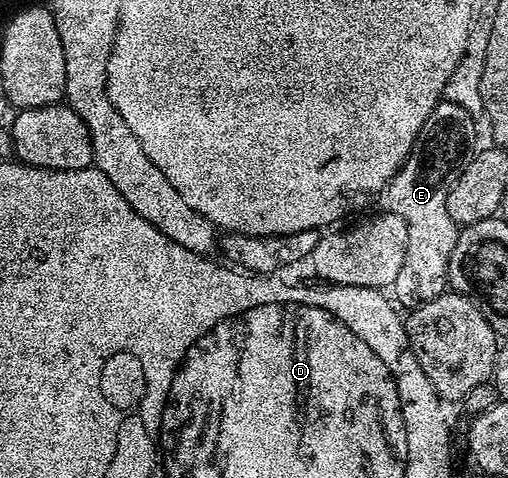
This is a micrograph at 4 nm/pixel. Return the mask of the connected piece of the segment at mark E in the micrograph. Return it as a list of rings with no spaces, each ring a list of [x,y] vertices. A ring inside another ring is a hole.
[[[442,98],[428,114],[406,161],[384,189],[389,211],[399,215],[408,228],[407,254],[392,287],[393,299],[403,309],[416,309],[447,291],[448,262],[460,225],[452,222],[446,203],[448,190],[452,190],[456,178],[460,178],[464,166],[476,154],[474,120],[470,116],[471,109]]]

